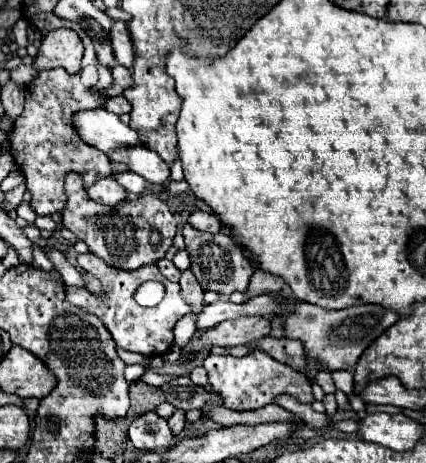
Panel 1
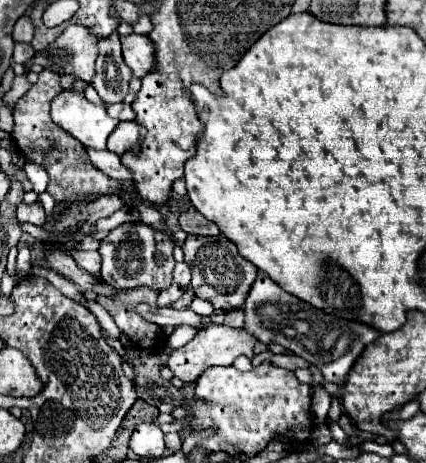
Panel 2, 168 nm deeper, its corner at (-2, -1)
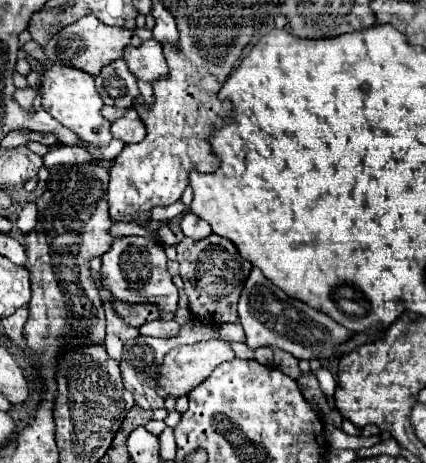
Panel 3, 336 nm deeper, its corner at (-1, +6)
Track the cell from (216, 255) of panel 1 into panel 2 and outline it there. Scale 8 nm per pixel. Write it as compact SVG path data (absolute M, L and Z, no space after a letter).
M189 235L187 241L183 243L183 253L185 253L185 263L191 265L191 273L193 273L191 285L199 299L209 301L215 309L221 311L233 311L243 307L245 297L257 277L257 267L245 261L229 239L225 239L223 235L217 237Z

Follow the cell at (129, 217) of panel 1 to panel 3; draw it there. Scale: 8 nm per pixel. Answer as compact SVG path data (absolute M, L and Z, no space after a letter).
M122 236L116 238L110 250L102 256L102 284L114 294L114 298L124 302L152 302L160 308L164 320L172 320L178 304L178 288L172 282L172 276L166 270L166 252L164 246L152 238L144 236Z

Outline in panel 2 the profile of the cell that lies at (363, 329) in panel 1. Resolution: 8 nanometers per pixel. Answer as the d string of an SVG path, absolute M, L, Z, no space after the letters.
M259 273L247 301L243 305L245 311L245 331L253 335L257 341L269 345L279 343L293 355L303 357L307 363L315 365L323 377L331 383L343 385L349 369L355 359L361 355L365 345L373 343L381 333L363 323L345 321L323 311L317 311L309 303L289 295L275 281L271 281L265 273Z

